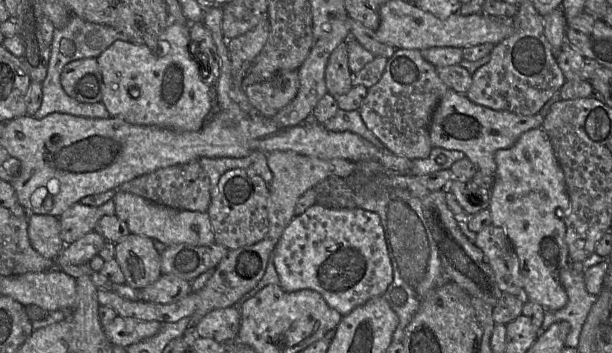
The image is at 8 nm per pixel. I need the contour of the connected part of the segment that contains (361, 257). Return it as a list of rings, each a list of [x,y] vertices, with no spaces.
[[[315,203],[302,214],[295,215],[273,251],[273,263],[283,290],[314,290],[343,316],[370,299],[383,296],[393,280],[393,267],[380,216],[362,208],[335,210]]]

